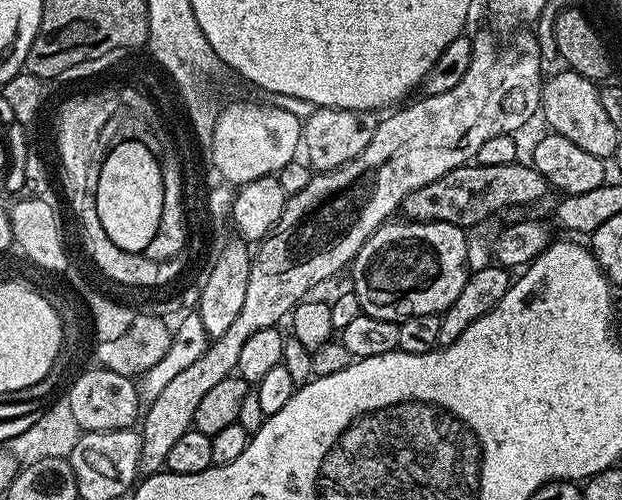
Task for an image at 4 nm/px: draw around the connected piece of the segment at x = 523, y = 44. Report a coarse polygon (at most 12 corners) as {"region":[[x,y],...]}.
{"region":[[524,33],[458,87],[389,112],[259,242],[226,335],[147,404],[161,472],[242,343],[351,266],[410,191],[541,112]]}

